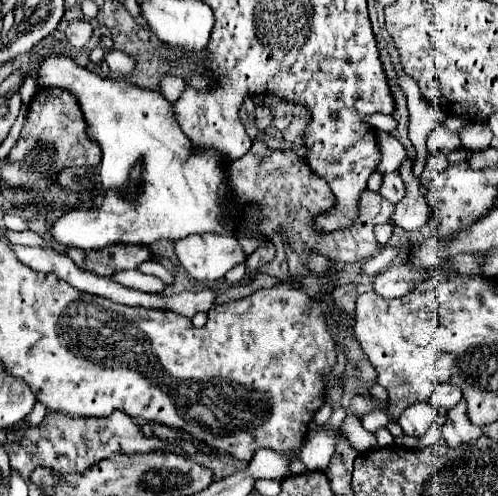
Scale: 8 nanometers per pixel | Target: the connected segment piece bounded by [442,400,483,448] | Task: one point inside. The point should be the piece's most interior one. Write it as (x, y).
(458, 429)

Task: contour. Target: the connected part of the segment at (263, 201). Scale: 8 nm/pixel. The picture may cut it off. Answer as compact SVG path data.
M253 140L253 146L245 156L229 160L225 164L225 182L229 188L227 218L233 220L235 226L239 226L245 218L247 206L257 204L263 216L259 226L265 240L271 240L275 232L281 232L295 254L321 252L331 260L367 260L379 250L373 228L391 222L391 216L395 212L395 206L389 200L383 200L379 192L367 188L359 198L359 214L347 228L339 228L335 232L317 232L313 226L315 218L335 206L335 194L331 192L329 184L321 176L317 176L309 168L307 160L297 156L293 150L271 150L261 140Z

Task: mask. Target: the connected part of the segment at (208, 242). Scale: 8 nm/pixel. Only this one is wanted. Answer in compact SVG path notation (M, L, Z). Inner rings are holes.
M211 232L175 240L175 254L189 276L207 286L221 282L227 270L245 260L235 236Z

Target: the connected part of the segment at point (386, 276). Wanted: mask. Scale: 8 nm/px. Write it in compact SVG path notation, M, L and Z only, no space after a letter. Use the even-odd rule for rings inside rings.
M405 262L391 264L385 272L377 274L373 280L373 288L383 298L399 298L411 292L419 280L423 280L427 270L409 268Z

